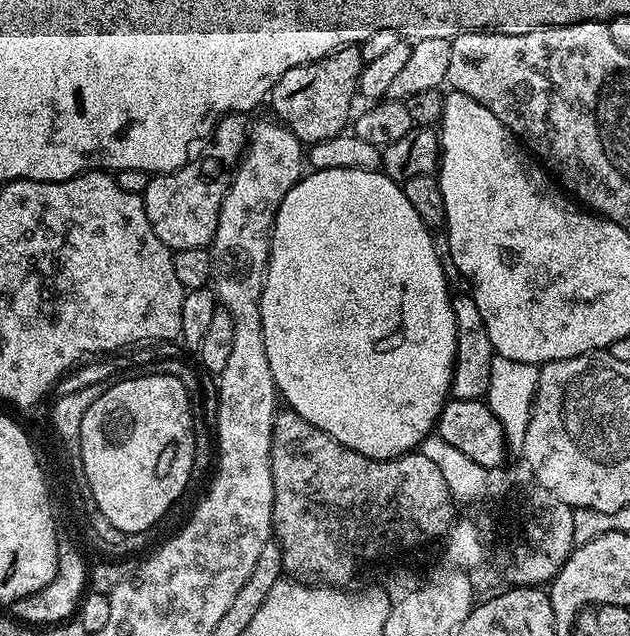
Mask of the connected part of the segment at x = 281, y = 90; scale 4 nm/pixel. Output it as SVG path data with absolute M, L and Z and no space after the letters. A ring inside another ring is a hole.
M355 45L283 72L267 99L267 106L273 109L272 117L283 123L302 144L322 142L342 133L354 113L353 98L358 97L357 81L362 65L360 45Z

